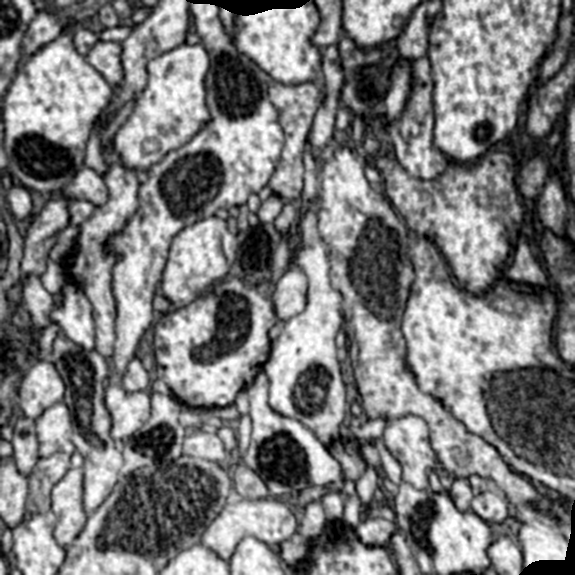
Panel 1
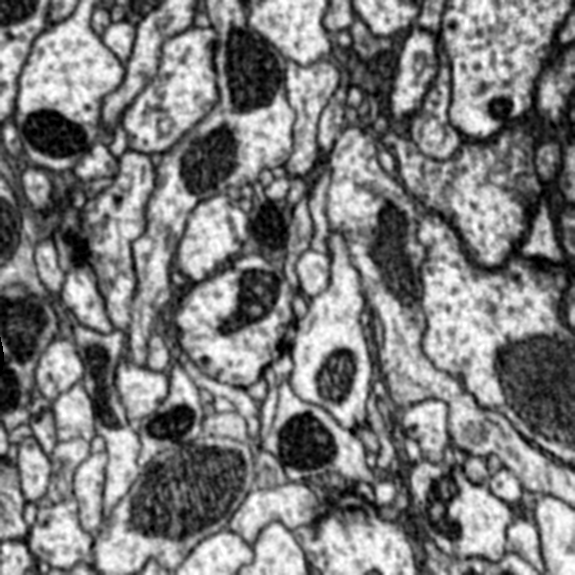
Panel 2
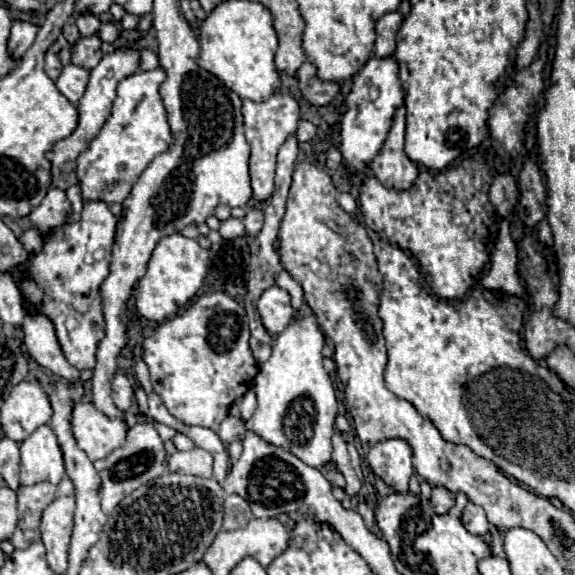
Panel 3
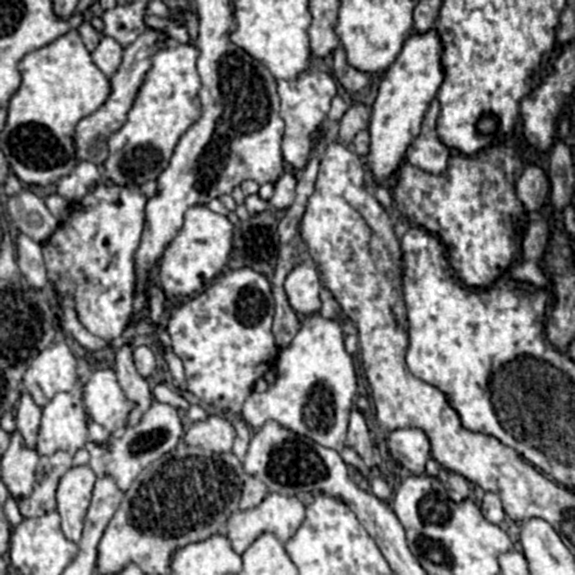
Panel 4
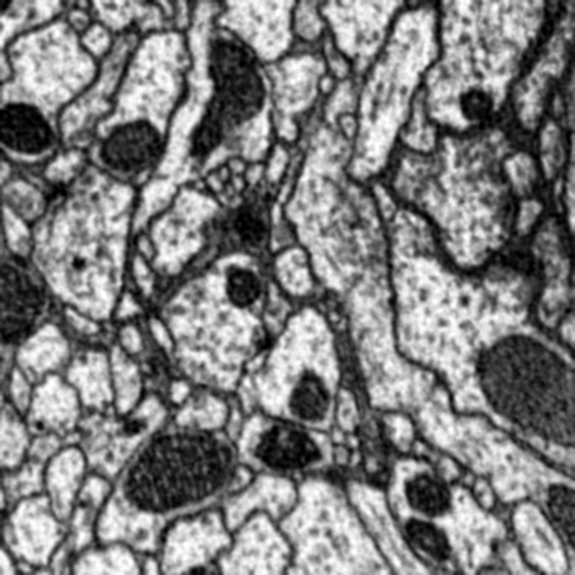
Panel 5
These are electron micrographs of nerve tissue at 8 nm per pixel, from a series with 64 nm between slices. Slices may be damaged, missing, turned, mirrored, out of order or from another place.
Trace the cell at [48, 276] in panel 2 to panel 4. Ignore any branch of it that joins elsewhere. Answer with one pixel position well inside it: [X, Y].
[31, 265]

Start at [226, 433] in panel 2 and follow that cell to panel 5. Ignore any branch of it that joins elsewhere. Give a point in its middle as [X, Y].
[205, 411]

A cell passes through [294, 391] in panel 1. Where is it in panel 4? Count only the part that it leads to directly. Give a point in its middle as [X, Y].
[315, 390]

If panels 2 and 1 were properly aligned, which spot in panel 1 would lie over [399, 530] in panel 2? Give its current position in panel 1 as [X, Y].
[383, 551]

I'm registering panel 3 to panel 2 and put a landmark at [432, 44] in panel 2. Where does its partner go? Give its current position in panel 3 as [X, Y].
[385, 79]

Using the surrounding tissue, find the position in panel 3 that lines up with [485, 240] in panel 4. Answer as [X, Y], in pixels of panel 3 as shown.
[458, 251]

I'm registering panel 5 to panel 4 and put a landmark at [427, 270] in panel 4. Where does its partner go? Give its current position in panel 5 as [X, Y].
[416, 253]

